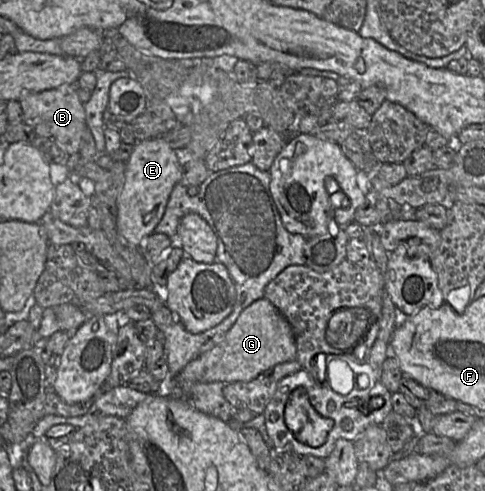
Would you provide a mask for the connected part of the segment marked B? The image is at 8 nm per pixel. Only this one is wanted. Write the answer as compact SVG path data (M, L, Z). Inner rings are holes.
M77 82L57 88L25 94L19 101L23 110L23 123L30 126L37 136L54 140L67 155L79 153L86 125L84 104L76 89Z

